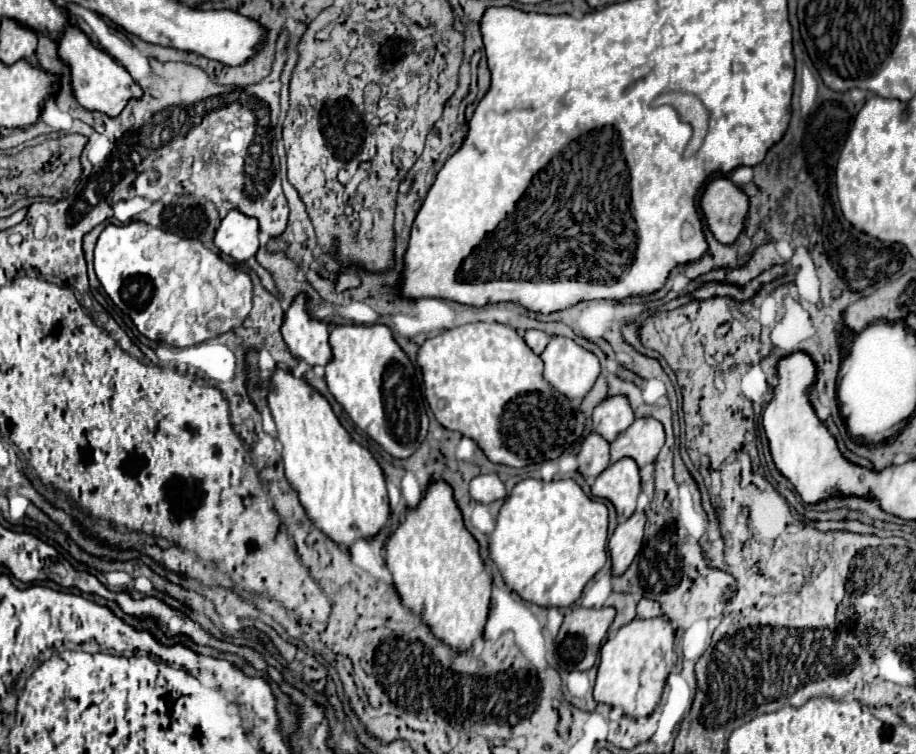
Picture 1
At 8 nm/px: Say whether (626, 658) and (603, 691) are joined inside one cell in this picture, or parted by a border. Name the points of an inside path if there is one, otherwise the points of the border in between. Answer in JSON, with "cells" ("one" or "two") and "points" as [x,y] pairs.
{"cells":"one","points":[[617,674]]}

